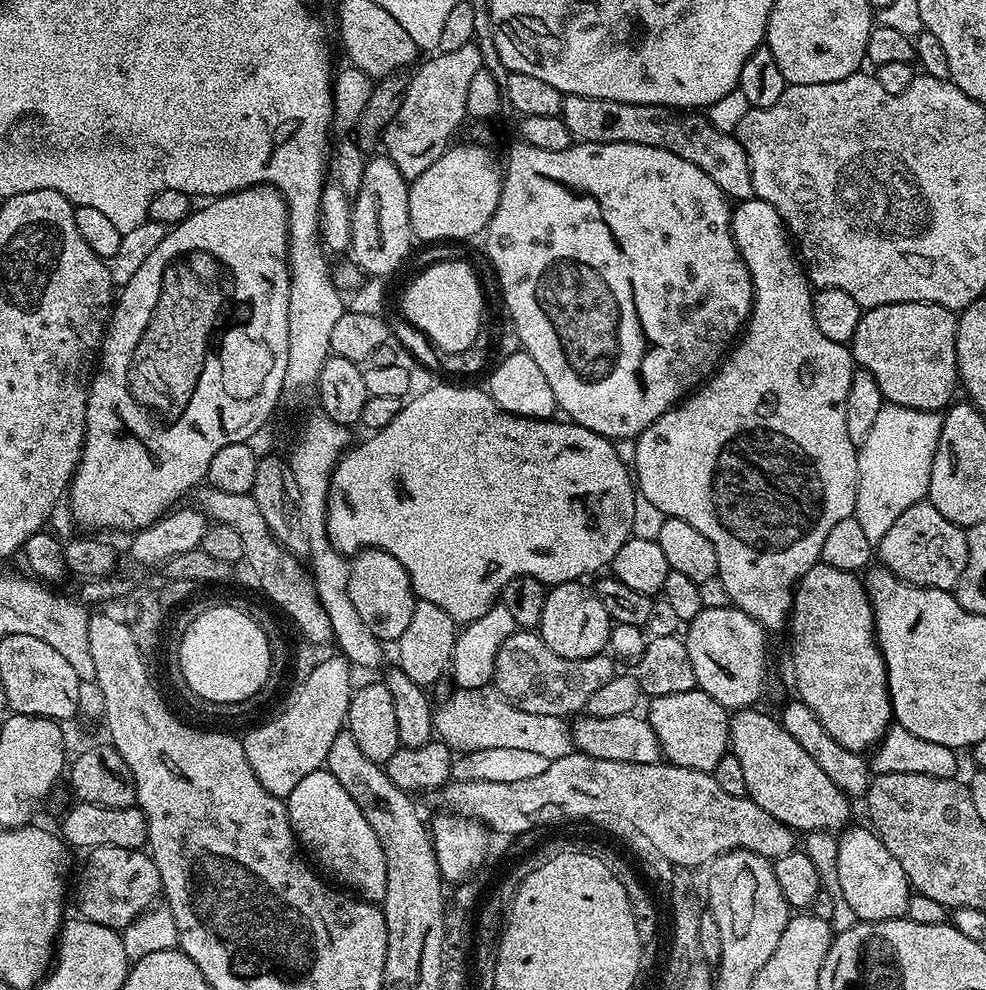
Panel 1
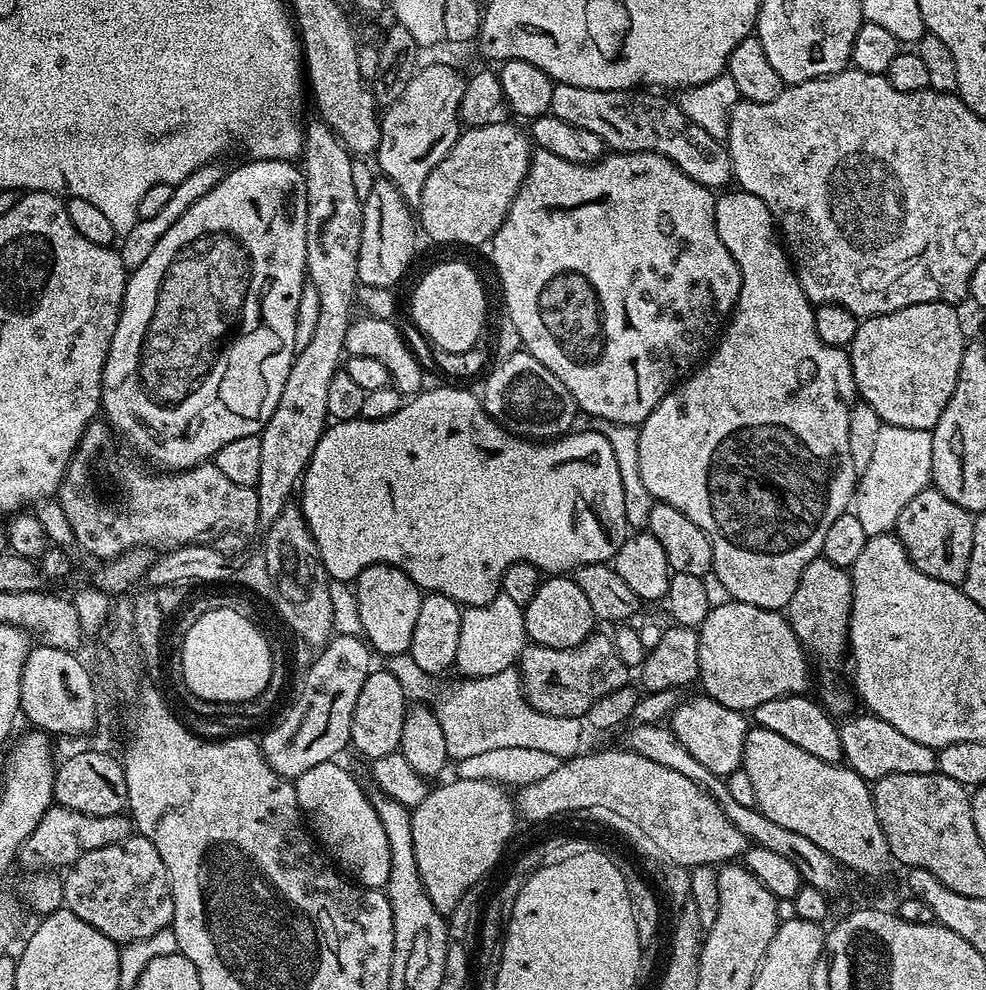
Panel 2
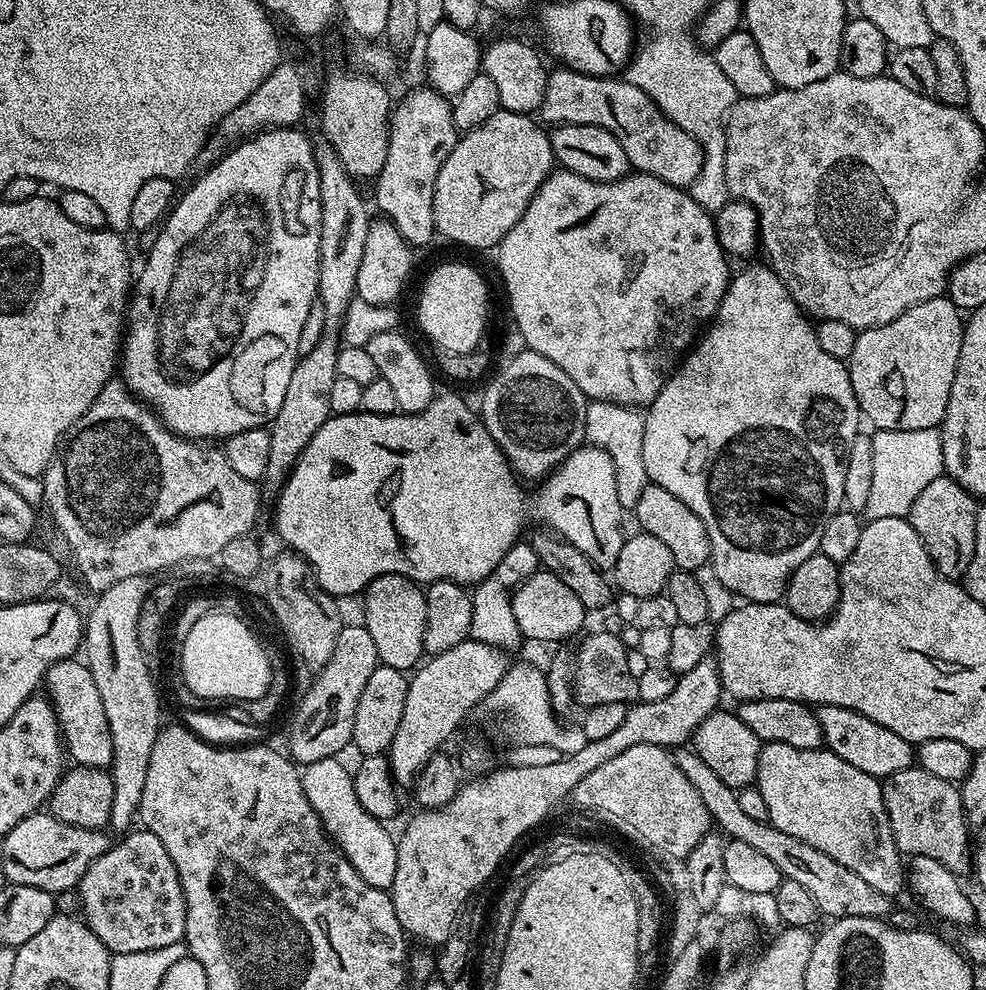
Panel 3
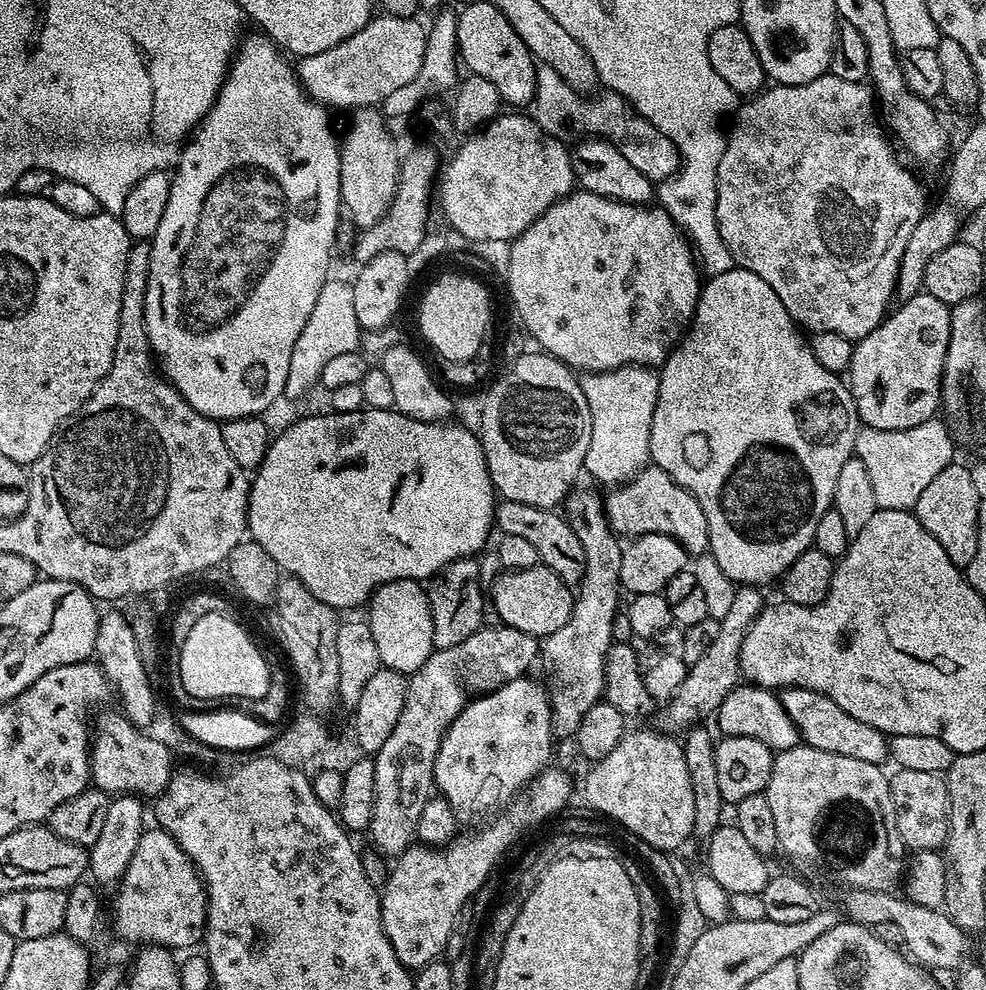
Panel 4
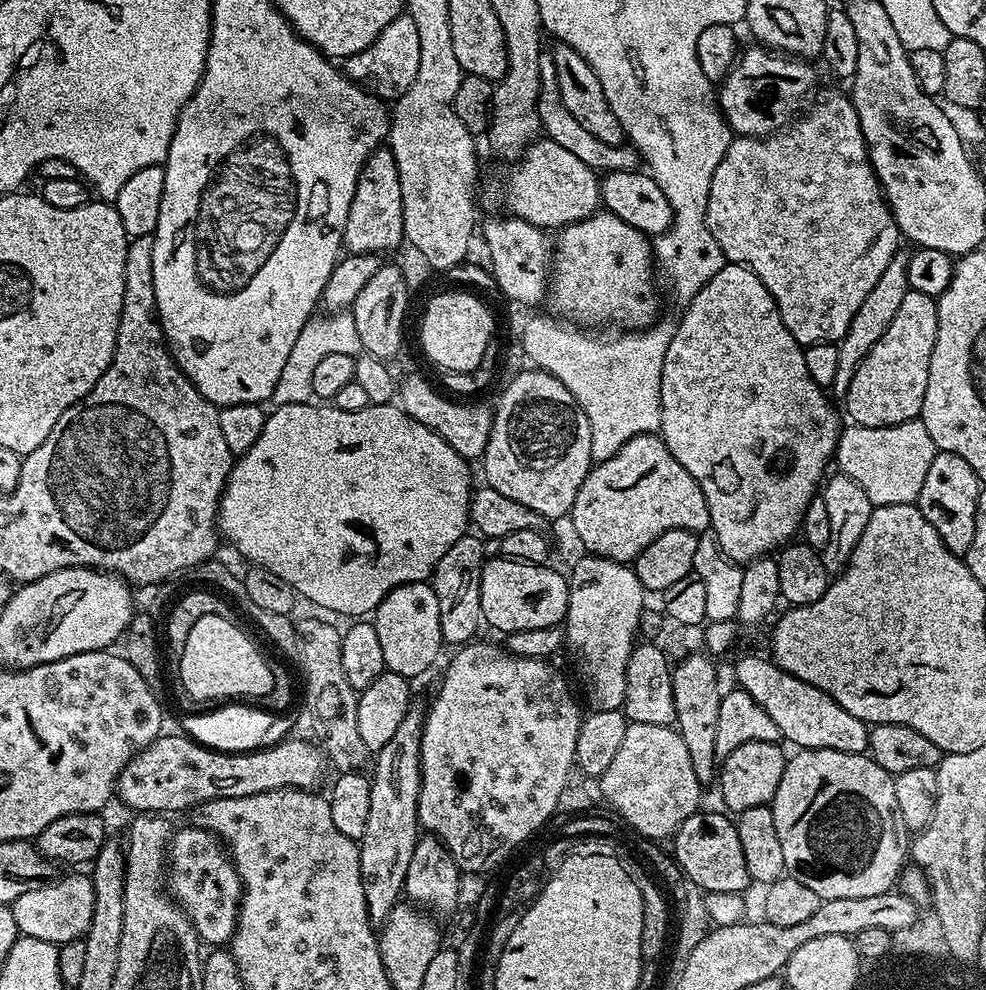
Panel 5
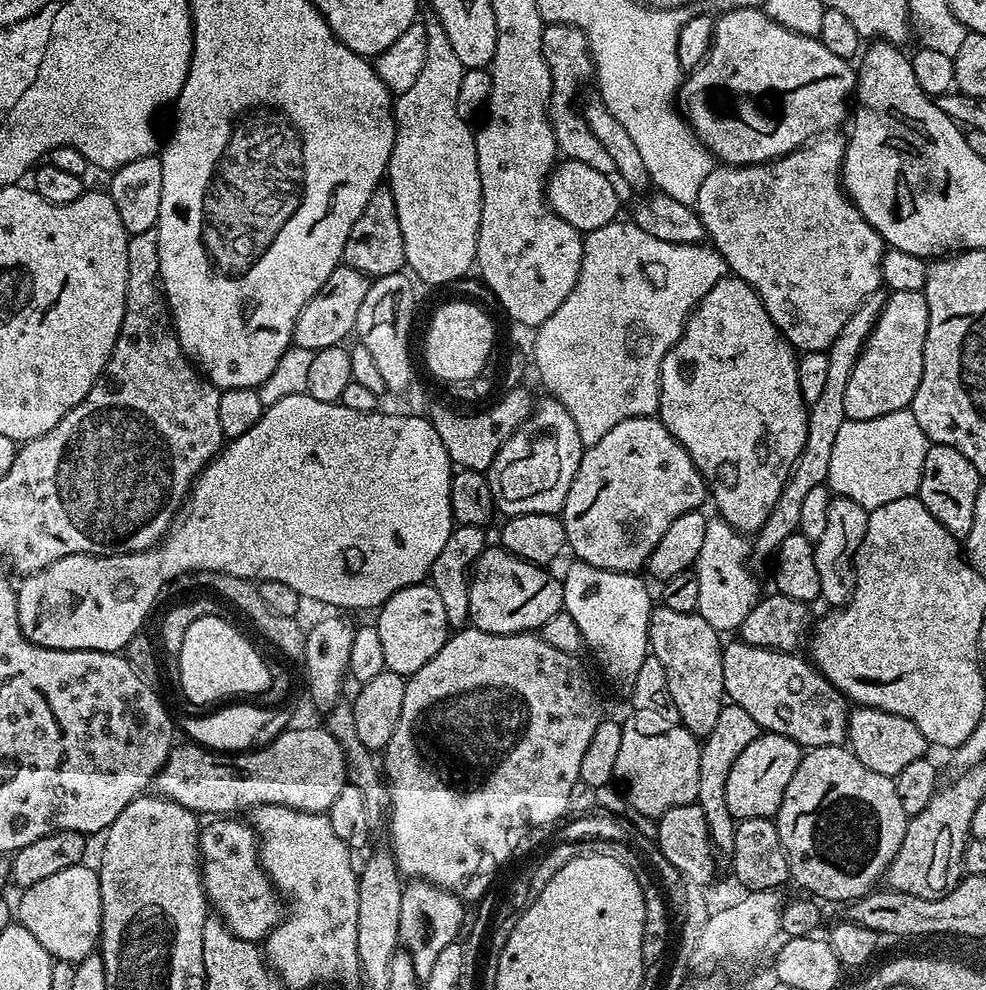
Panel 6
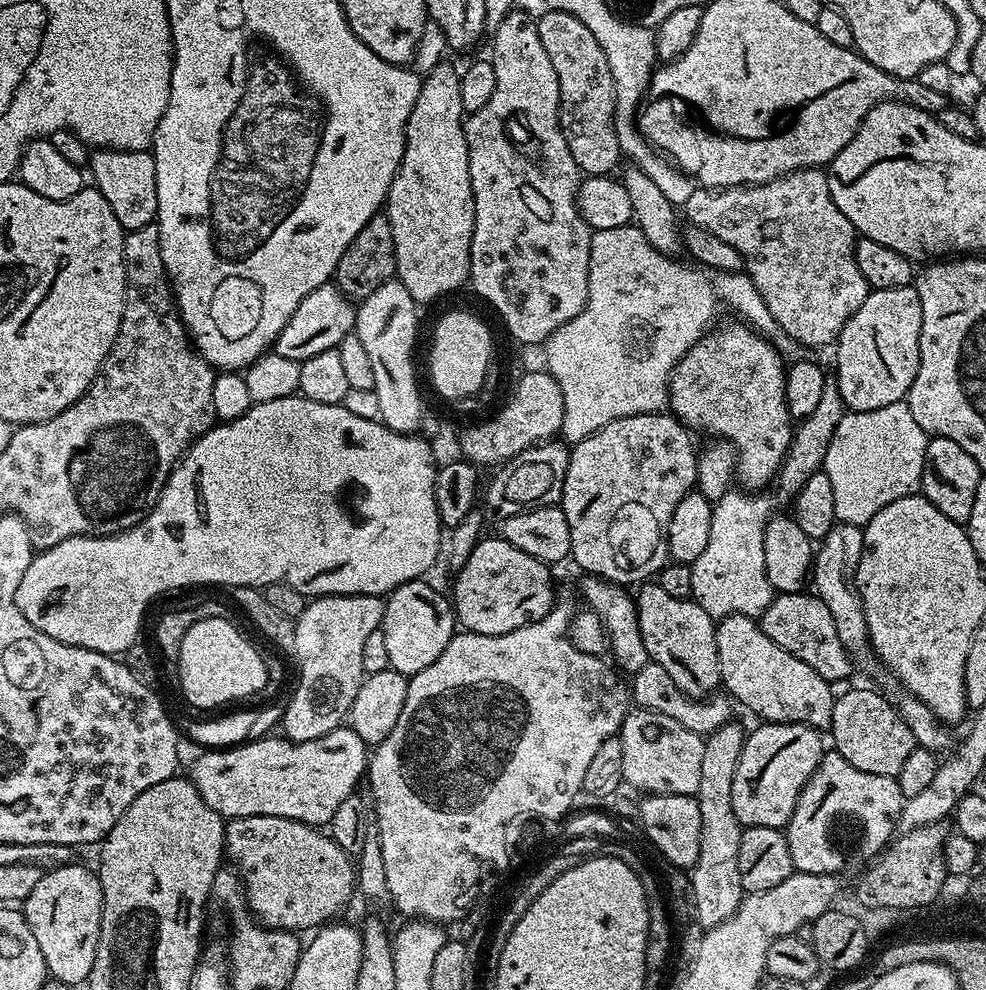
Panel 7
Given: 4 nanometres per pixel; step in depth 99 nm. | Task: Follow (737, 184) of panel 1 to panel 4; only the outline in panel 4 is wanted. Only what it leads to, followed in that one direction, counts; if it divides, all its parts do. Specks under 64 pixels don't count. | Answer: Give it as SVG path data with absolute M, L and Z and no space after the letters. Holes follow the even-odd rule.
M540 64L534 72L534 87L530 115L546 134L565 142L576 142L581 138L603 138L609 140L637 170L653 182L669 180L682 167L680 151L646 118L636 115L628 102L617 92L607 90L589 98L575 92L568 83L550 66ZM601 95L601 96L600 96ZM593 99L593 100L592 100Z

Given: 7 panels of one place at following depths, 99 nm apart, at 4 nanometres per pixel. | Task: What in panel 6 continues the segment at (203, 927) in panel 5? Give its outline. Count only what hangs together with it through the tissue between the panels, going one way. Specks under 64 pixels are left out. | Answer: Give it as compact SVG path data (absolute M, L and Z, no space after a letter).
M240 818L209 820L212 821L200 829L200 879L204 881L208 903L235 936L263 941L282 919L282 897L260 864L256 831Z

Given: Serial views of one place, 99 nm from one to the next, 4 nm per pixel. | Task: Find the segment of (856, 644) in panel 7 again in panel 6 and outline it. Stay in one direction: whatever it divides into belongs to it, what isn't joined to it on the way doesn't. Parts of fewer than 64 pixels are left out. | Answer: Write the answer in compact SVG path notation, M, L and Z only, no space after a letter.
M833 495L826 517L826 531L814 542L814 567L818 570L820 600L828 606L843 606L852 597L856 585L856 555L862 538L866 538L869 509L850 502L850 498Z

